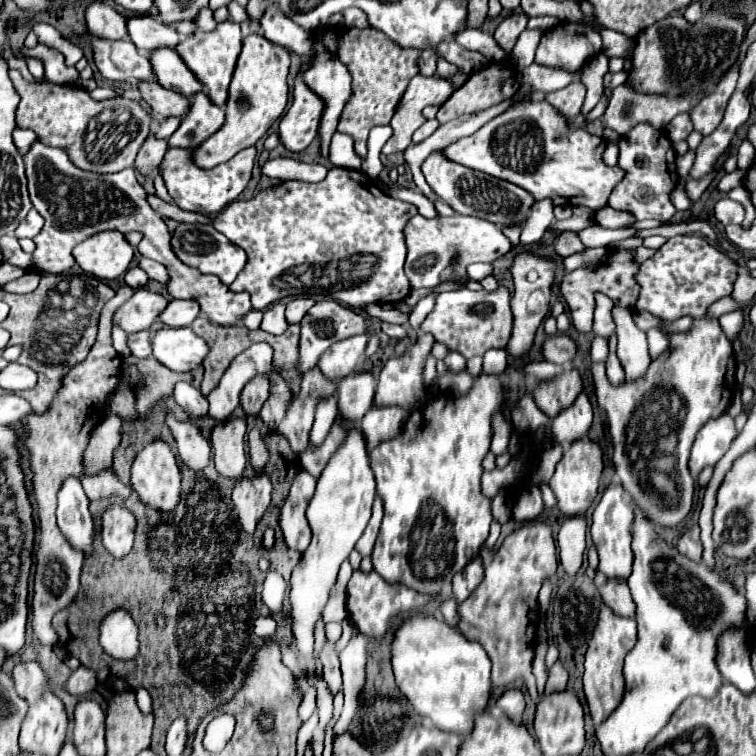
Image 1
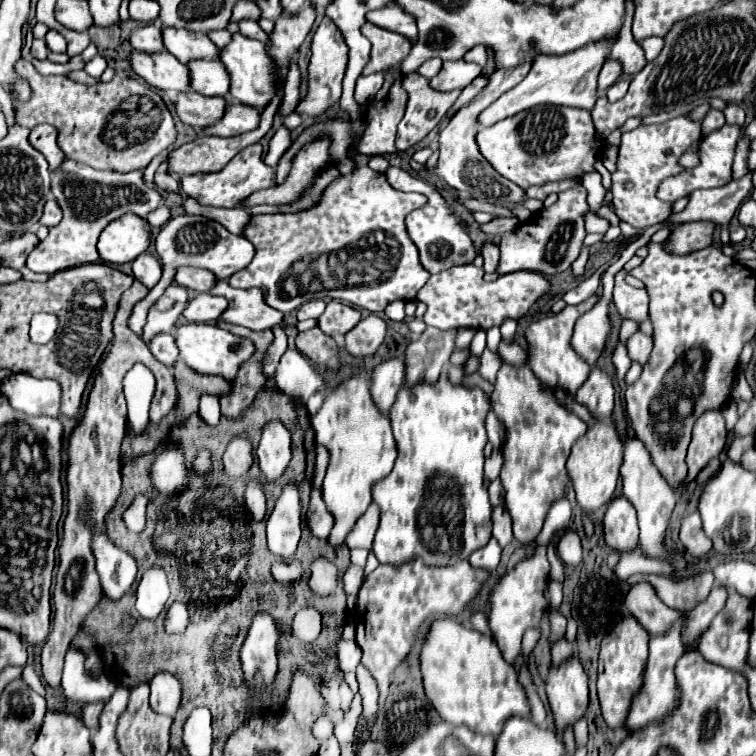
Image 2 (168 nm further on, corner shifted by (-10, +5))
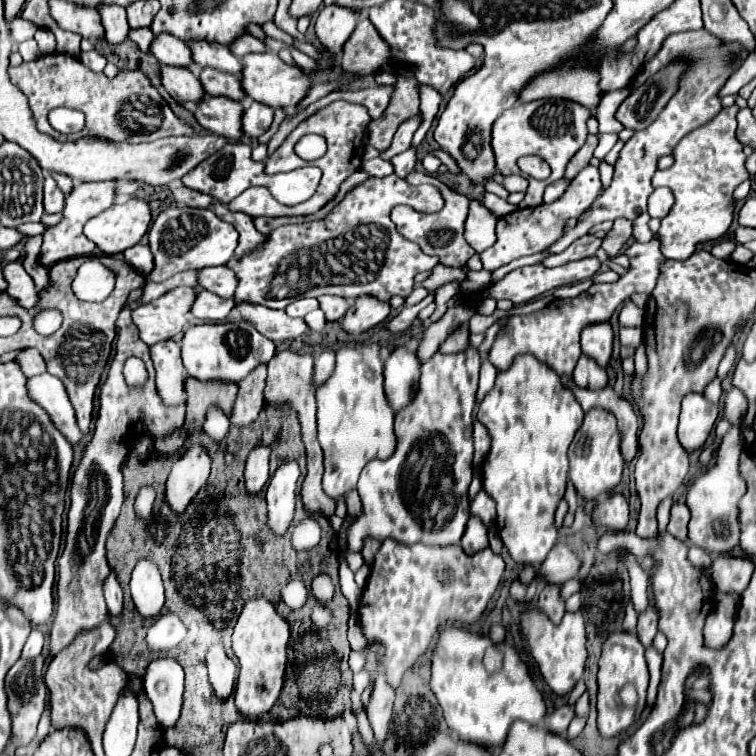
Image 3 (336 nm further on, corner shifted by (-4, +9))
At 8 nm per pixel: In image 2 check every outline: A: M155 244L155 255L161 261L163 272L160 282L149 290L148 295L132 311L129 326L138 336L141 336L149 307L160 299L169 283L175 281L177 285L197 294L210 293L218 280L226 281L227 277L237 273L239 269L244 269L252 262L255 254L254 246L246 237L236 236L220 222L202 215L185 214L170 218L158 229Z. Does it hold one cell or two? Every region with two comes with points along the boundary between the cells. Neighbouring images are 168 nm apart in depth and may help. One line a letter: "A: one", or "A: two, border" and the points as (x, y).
A: two, border (218, 279), (207, 268), (187, 266), (179, 267), (173, 273), (174, 280)

